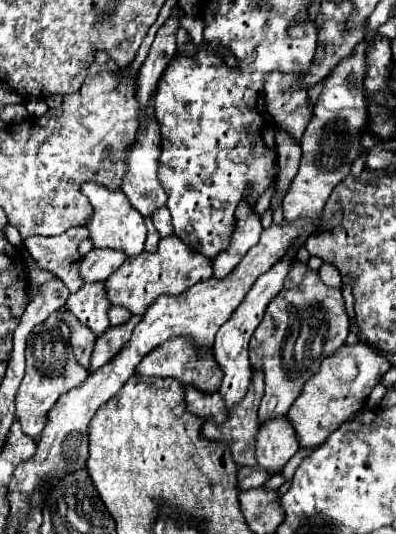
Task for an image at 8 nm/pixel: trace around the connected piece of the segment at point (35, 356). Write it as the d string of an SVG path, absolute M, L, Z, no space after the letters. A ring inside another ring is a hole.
M60 309L50 315L48 321L36 325L26 341L26 375L16 395L16 417L20 419L22 431L34 441L38 441L46 425L48 411L54 407L58 397L68 393L72 387L82 385L88 377L88 371L84 371L84 367L80 367L80 363L74 359L72 345L68 345L70 329L64 325L64 321L60 321L58 313Z

